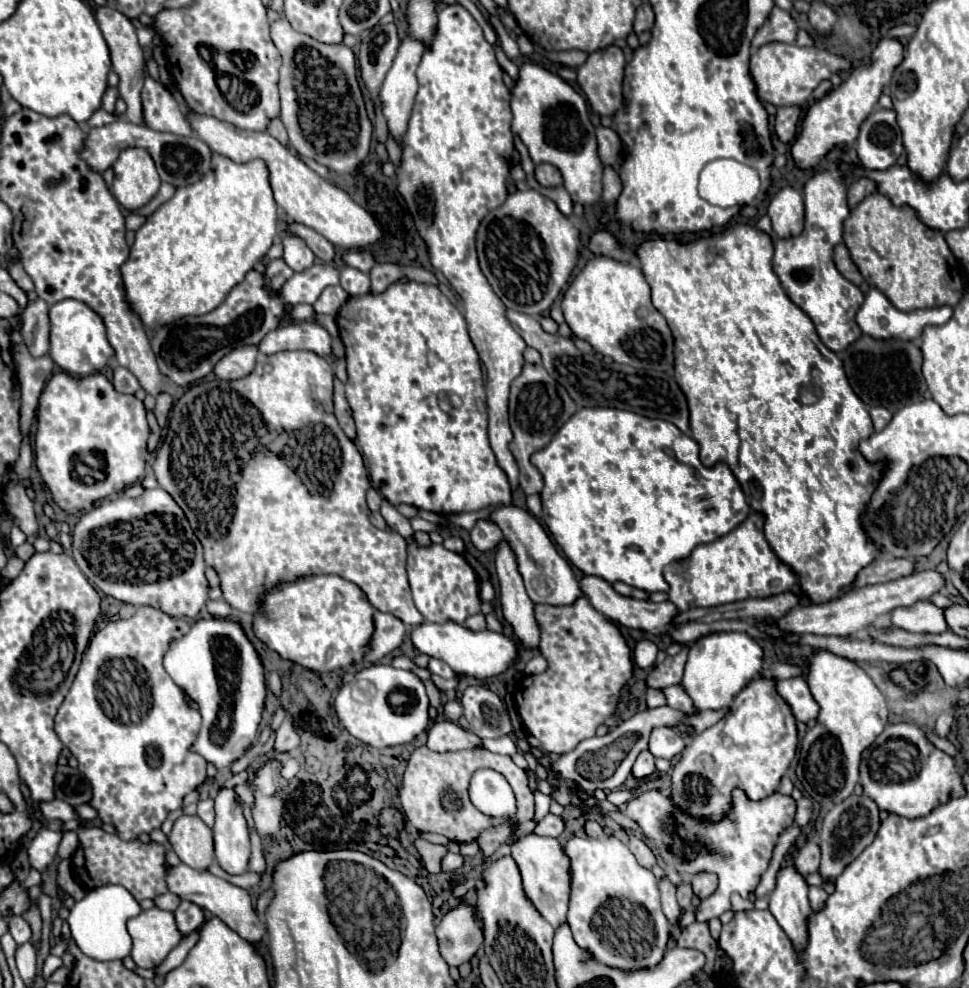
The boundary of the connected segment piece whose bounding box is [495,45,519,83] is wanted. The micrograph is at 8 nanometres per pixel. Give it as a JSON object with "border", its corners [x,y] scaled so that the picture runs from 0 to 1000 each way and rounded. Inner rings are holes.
{"border":[[[515,46],[511,48],[511,52],[513,52],[513,62],[515,62],[515,66],[517,66],[517,68],[521,70],[521,74],[529,80],[529,84],[534,84],[534,80],[536,80],[536,68],[519,54],[519,50],[517,50]],[[531,76],[534,76],[534,78],[531,78]]]}

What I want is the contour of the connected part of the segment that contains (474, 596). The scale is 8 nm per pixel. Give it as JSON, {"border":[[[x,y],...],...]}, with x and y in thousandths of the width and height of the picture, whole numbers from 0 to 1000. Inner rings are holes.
{"border":[[[399,505],[393,509],[393,521],[399,527],[399,531],[406,537],[416,541],[422,548],[422,564],[420,564],[420,582],[426,598],[428,614],[437,620],[437,624],[445,631],[457,631],[459,627],[467,627],[472,631],[480,631],[482,624],[494,620],[494,586],[492,580],[486,576],[486,572],[474,562],[457,552],[445,552],[445,554],[430,554],[424,546],[426,535],[422,531],[422,525],[416,523],[408,511],[404,511]]]}

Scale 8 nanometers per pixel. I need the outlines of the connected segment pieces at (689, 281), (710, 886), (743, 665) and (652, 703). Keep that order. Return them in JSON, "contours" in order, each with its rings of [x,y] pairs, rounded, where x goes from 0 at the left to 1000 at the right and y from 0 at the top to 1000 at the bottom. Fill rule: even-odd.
{"contours":[[[[765,226],[765,228],[756,228],[748,236],[734,238],[730,242],[719,242],[711,248],[705,248],[699,244],[688,244],[688,242],[666,244],[657,254],[657,260],[664,268],[664,276],[666,276],[668,284],[672,288],[674,309],[682,319],[686,319],[686,323],[697,339],[697,384],[699,384],[701,392],[707,396],[707,402],[711,408],[713,440],[723,452],[723,459],[721,459],[723,469],[728,473],[736,473],[736,471],[740,471],[740,467],[744,467],[744,469],[748,467],[752,471],[752,475],[756,477],[756,481],[765,489],[767,499],[769,499],[775,515],[789,523],[789,546],[794,548],[794,552],[800,558],[800,562],[804,564],[804,568],[810,570],[822,582],[827,600],[835,608],[853,610],[853,608],[866,604],[866,600],[870,600],[882,592],[884,582],[891,574],[899,572],[903,566],[907,566],[911,562],[911,554],[903,552],[891,535],[891,515],[895,515],[899,501],[903,499],[903,495],[909,487],[909,481],[913,479],[917,469],[915,467],[899,469],[886,459],[884,448],[903,438],[899,420],[897,420],[893,408],[876,392],[868,363],[847,347],[847,343],[843,341],[843,335],[839,331],[839,325],[808,295],[808,290],[798,274],[798,246],[796,246],[794,238],[781,234],[775,228]]],[[[719,884],[715,886],[713,890],[713,896],[715,896],[715,904],[721,908],[721,910],[728,910],[732,908],[738,900],[740,900],[740,886],[738,884]]],[[[744,639],[734,641],[719,647],[711,655],[705,695],[713,703],[719,718],[746,718],[756,712],[756,705],[783,683],[787,675],[787,657],[785,653],[773,645],[771,641],[763,639]]],[[[670,697],[668,699],[668,716],[670,718],[678,718],[678,716],[684,716],[686,714],[686,705],[680,697]]]]}

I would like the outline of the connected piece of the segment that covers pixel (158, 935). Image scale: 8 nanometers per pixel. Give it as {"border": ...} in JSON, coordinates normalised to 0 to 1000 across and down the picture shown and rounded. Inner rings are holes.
{"border":[[[162,918],[148,922],[131,932],[131,942],[137,950],[135,969],[141,979],[160,981],[189,950],[183,942],[181,928]]]}

